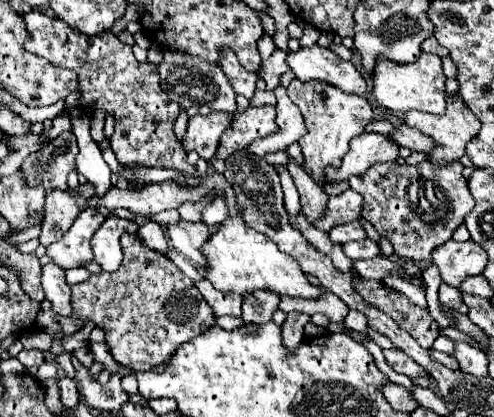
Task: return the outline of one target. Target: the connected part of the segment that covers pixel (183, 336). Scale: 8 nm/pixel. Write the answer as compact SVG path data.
M123 235L121 237L121 247L123 247L123 263L115 273L101 273L101 275L91 275L87 281L73 285L73 317L65 319L52 312L52 310L39 311L37 317L37 327L47 333L47 335L71 335L75 331L81 330L87 323L87 319L95 321L95 325L103 327L107 337L105 343L109 345L115 361L121 365L135 369L135 371L151 371L157 369L159 363L167 359L181 343L191 341L193 337L201 335L205 329L215 325L215 315L207 301L201 297L201 293L193 287L193 281L177 269L165 255L151 251L143 241L139 241L137 235Z

